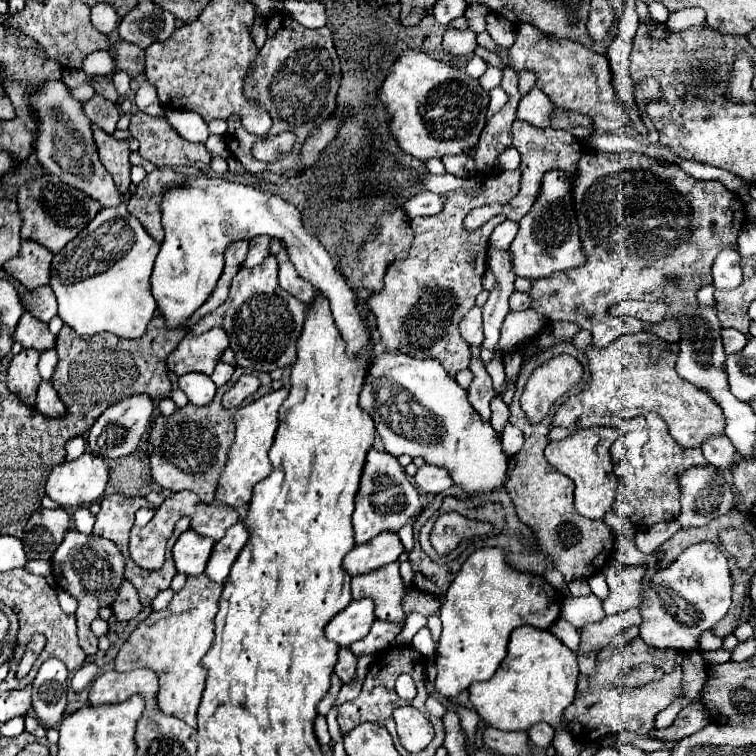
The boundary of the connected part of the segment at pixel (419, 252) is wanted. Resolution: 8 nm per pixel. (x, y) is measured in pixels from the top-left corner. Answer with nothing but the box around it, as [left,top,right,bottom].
[367,170,521,376]

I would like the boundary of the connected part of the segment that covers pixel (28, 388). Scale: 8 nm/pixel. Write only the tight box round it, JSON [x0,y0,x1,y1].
[7,348,41,406]

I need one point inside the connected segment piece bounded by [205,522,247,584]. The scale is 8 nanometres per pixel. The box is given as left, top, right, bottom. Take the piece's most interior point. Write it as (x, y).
(225, 550)

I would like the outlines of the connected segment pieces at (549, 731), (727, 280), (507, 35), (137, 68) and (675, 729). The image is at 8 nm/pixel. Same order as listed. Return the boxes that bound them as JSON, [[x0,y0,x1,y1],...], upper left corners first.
[[529,722,555,746],[713,246,741,290],[487,12,515,48],[113,40,145,78],[649,700,709,740]]

